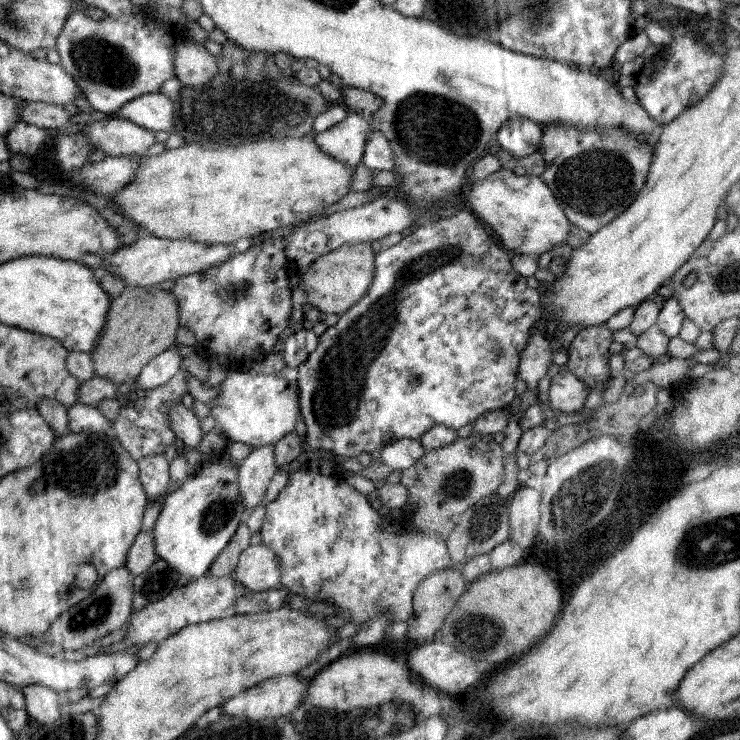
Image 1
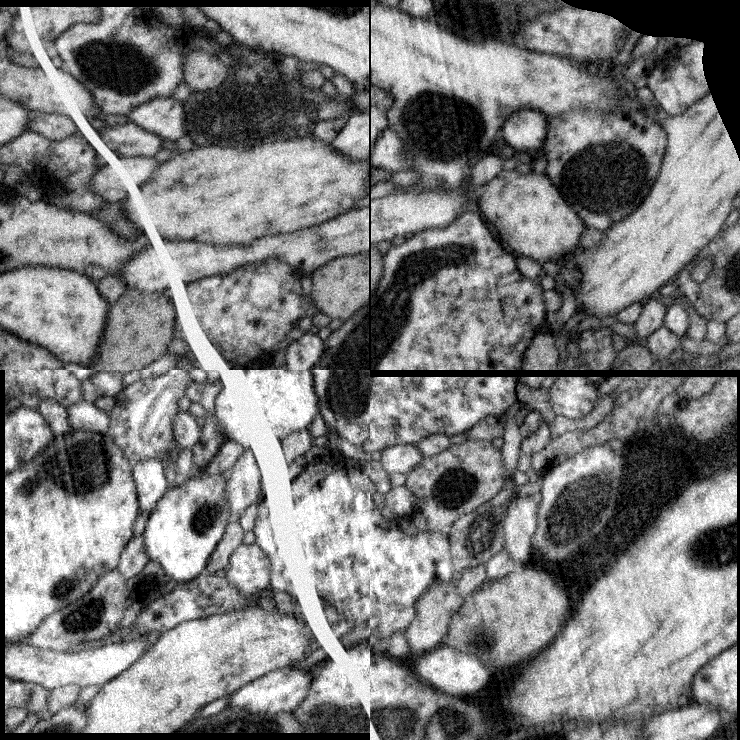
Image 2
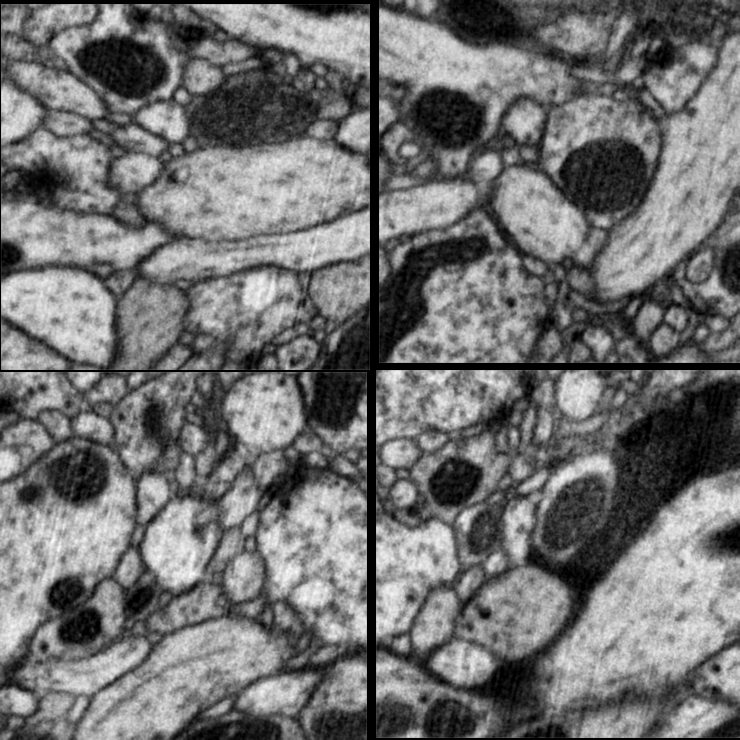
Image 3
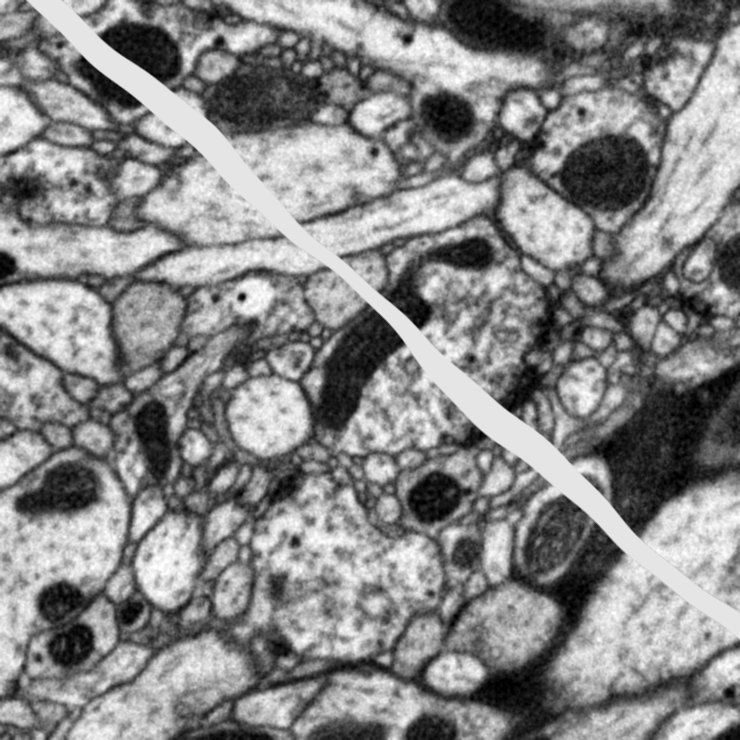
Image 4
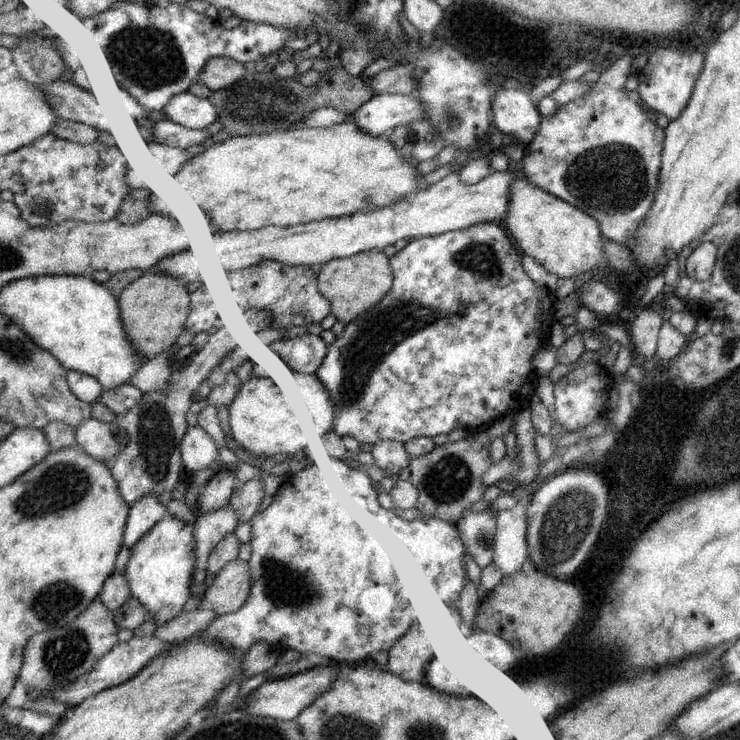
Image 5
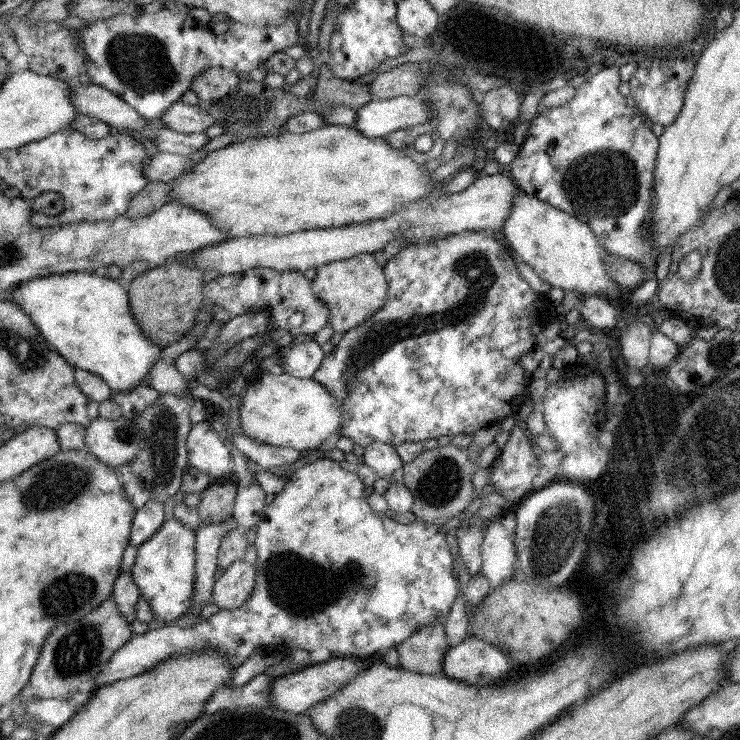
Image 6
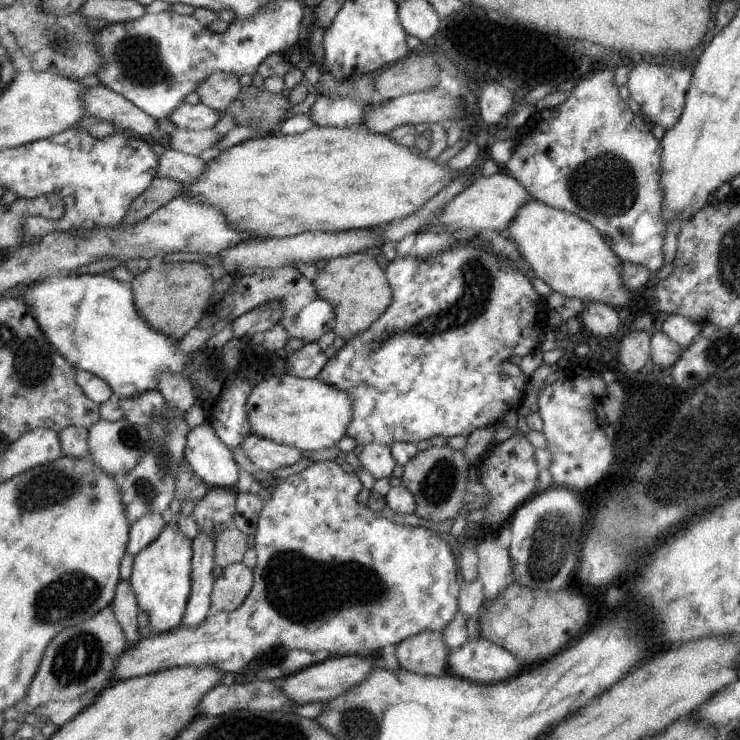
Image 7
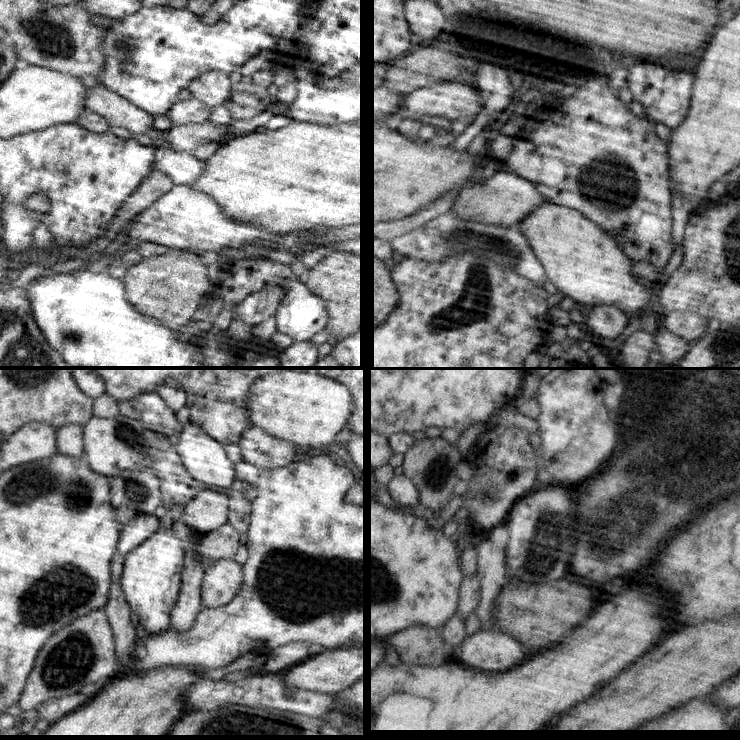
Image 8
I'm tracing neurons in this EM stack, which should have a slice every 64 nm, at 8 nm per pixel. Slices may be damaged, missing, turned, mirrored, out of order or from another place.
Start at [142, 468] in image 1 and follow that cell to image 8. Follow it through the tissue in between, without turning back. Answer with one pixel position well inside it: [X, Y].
[141, 529]

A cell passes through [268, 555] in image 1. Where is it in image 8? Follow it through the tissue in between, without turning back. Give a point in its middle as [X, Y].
[221, 583]

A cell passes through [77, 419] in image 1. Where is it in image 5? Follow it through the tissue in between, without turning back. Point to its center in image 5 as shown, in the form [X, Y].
[103, 442]

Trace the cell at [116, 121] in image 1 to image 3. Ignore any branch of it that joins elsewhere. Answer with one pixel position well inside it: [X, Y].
[132, 137]

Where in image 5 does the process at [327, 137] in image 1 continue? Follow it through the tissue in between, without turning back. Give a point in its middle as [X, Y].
[382, 113]

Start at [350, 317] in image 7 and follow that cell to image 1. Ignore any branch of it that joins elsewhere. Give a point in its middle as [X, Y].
[334, 283]

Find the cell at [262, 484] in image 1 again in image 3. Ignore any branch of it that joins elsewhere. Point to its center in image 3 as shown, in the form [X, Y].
[241, 501]

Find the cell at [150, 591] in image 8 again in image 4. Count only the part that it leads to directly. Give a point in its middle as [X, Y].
[169, 557]

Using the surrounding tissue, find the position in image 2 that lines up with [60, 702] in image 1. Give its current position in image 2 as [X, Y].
[58, 698]

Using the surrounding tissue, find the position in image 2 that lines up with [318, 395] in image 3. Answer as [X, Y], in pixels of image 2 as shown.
[333, 383]

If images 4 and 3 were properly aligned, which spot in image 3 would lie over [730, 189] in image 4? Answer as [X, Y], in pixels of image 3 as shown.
[728, 193]

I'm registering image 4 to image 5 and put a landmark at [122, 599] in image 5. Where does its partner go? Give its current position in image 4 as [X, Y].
[124, 601]

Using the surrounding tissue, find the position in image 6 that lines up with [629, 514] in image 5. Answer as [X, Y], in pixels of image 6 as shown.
[623, 518]

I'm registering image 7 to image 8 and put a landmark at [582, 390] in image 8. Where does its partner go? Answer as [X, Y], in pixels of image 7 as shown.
[582, 401]

